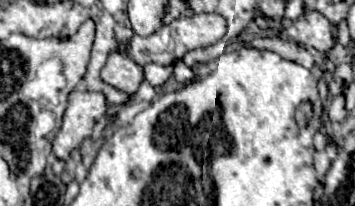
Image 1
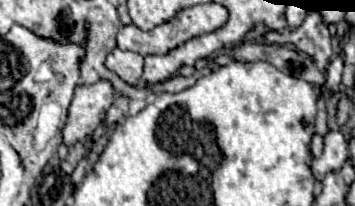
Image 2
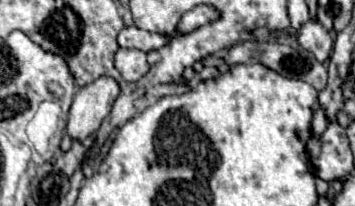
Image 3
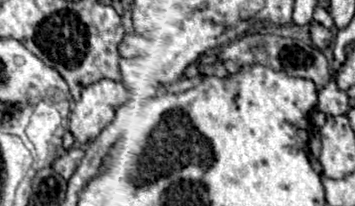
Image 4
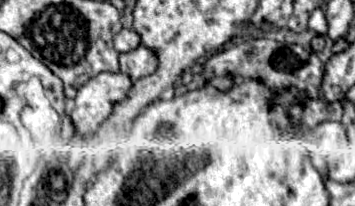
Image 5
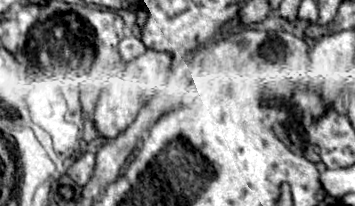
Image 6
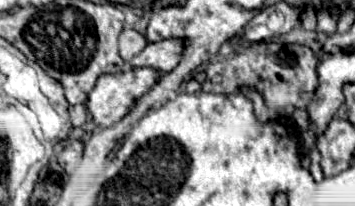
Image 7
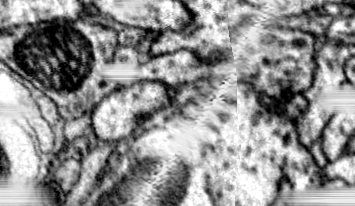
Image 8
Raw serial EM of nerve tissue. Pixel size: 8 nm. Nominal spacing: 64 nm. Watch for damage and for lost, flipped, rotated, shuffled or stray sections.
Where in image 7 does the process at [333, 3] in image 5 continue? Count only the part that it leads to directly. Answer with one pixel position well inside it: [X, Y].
[346, 21]

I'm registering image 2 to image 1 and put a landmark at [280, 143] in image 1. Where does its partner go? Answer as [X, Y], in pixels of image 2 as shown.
[278, 152]

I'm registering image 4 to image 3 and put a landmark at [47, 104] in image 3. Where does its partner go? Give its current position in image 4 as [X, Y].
[46, 110]

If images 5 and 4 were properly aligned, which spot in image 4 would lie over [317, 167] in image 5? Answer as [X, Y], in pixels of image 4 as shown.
[313, 163]

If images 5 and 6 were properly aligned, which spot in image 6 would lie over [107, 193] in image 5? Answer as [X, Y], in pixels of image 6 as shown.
[115, 205]

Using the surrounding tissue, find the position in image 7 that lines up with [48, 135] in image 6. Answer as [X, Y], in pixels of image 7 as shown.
[34, 123]

